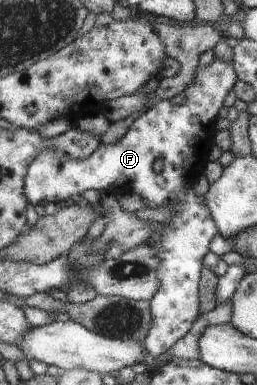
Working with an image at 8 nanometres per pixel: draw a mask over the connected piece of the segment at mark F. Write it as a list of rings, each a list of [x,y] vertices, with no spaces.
[[[215,57],[207,66],[196,67],[194,77],[190,85],[184,87],[181,95],[184,96],[184,103],[168,103],[157,101],[153,108],[148,108],[136,120],[132,121],[127,131],[114,144],[105,144],[101,141],[94,153],[82,159],[74,157],[64,157],[60,153],[54,153],[52,149],[44,149],[38,153],[29,163],[25,177],[26,197],[30,199],[33,206],[44,201],[44,203],[66,204],[69,197],[78,195],[86,190],[106,191],[107,194],[114,193],[135,193],[144,200],[146,207],[155,209],[167,206],[167,202],[173,207],[170,218],[160,222],[163,232],[160,233],[160,245],[155,254],[158,257],[158,291],[150,299],[150,327],[142,345],[144,353],[152,358],[158,358],[162,353],[166,353],[171,345],[174,345],[181,337],[184,337],[192,325],[192,321],[199,316],[198,301],[198,280],[202,269],[202,257],[206,255],[208,245],[214,236],[218,235],[214,221],[206,209],[204,199],[198,196],[193,189],[194,179],[203,173],[205,160],[209,158],[209,149],[214,145],[212,134],[216,131],[214,123],[225,106],[228,104],[231,89],[236,83],[237,77],[233,72],[233,65],[228,61],[222,61]]]

